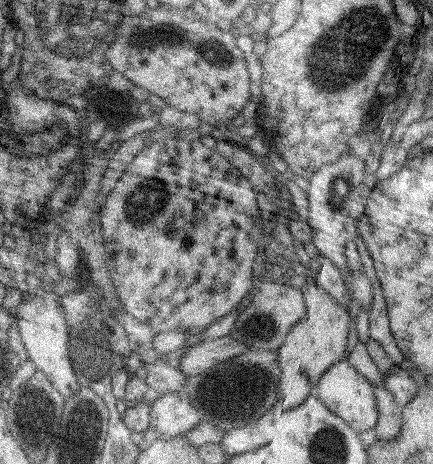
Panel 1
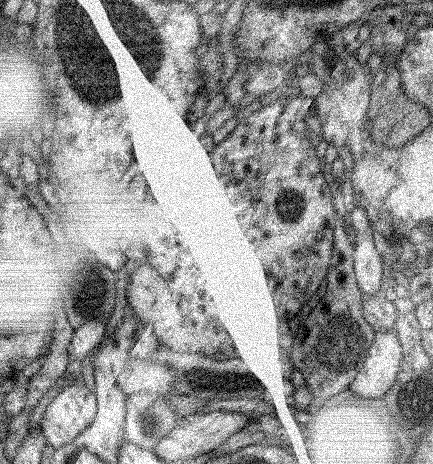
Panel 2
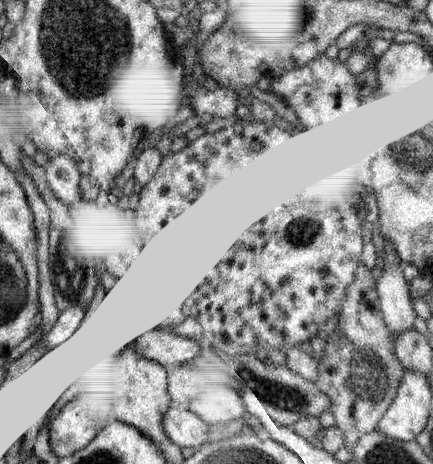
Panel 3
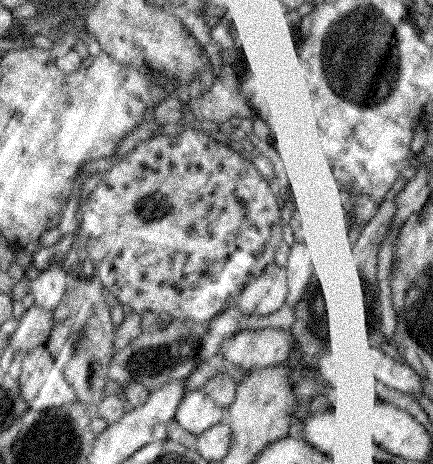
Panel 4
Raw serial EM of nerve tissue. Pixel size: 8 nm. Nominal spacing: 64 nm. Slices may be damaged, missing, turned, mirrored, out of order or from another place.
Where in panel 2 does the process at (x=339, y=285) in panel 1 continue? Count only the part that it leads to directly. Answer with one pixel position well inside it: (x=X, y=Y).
(x=87, y=338)

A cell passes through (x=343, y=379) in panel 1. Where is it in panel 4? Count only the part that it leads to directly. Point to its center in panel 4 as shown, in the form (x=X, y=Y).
(x=395, y=428)

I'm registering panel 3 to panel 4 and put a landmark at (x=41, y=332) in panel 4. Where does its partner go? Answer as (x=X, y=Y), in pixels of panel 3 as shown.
(x=409, y=367)

